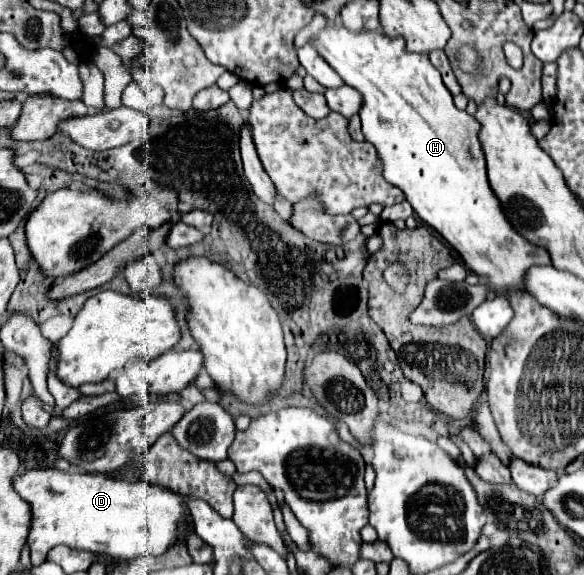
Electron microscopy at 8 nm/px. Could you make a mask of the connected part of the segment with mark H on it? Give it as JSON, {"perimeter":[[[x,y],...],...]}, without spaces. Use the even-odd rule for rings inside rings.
{"perimeter":[[[327,22],[325,28],[311,38],[311,44],[315,44],[319,54],[345,84],[363,94],[363,108],[359,114],[363,134],[367,142],[375,144],[379,158],[383,160],[383,176],[387,182],[403,190],[415,214],[437,230],[449,246],[457,250],[463,264],[473,274],[487,280],[487,286],[493,292],[525,290],[527,270],[531,266],[551,264],[551,256],[545,248],[539,248],[519,236],[503,216],[503,208],[487,182],[485,156],[479,144],[479,122],[453,104],[451,92],[445,88],[439,70],[429,62],[429,56],[405,52],[403,38],[391,40],[381,32],[351,32],[339,22]]]}

